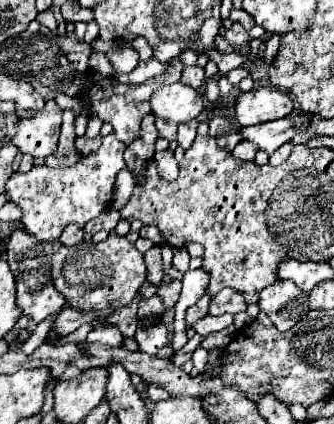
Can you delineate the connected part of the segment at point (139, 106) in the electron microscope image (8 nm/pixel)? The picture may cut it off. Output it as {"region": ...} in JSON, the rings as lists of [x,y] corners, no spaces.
{"region":[[[90,69],[84,81],[86,81],[84,87],[78,91],[78,97],[82,99],[82,113],[88,117],[100,117],[102,121],[108,121],[114,127],[114,135],[122,143],[130,143],[138,137],[140,119],[150,111],[148,99],[160,85],[164,85],[164,75],[148,79],[146,83],[140,83],[140,85],[122,85],[118,83],[116,77],[100,75],[98,71]]]}

